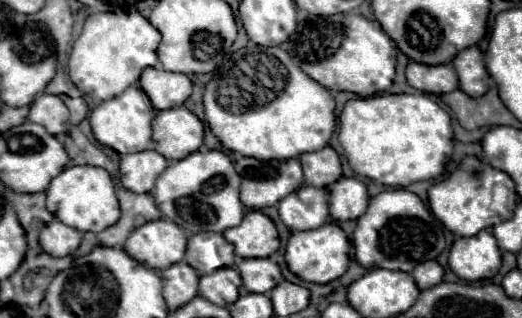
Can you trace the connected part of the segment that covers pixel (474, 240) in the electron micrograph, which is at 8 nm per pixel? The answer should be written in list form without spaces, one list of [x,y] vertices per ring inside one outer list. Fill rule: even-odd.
[[[491,231],[455,239],[449,251],[449,267],[463,281],[491,279],[501,267],[501,251]]]

